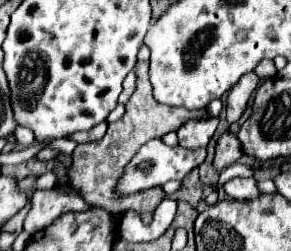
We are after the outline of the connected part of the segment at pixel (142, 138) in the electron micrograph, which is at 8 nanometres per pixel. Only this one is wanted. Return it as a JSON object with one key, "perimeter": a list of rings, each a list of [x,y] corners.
{"perimeter":[[[142,45],[137,55],[137,90],[133,92],[133,96],[129,98],[129,102],[125,104],[125,116],[113,124],[109,124],[107,134],[97,140],[97,142],[89,142],[89,144],[79,144],[73,152],[73,164],[67,170],[67,180],[69,186],[73,190],[77,190],[87,204],[91,206],[99,206],[109,210],[111,214],[123,214],[127,210],[135,210],[141,214],[143,222],[149,224],[149,220],[153,220],[153,210],[157,208],[157,204],[165,198],[165,192],[161,186],[155,186],[145,190],[145,192],[137,192],[137,196],[129,196],[125,200],[113,200],[113,184],[117,184],[117,176],[121,176],[125,164],[131,160],[131,156],[151,138],[159,138],[171,130],[177,130],[189,116],[195,116],[197,112],[189,112],[185,108],[175,108],[175,106],[167,106],[157,102],[151,96],[151,82],[149,82],[149,58],[150,50],[146,45]]]}

